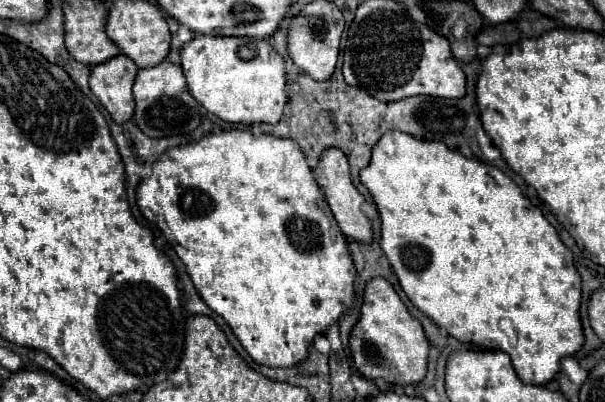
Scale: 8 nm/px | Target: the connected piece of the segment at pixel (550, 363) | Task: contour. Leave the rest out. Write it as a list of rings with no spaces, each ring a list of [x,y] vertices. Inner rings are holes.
[[[387,131],[379,141],[377,147],[373,147],[373,155],[369,161],[369,167],[361,171],[361,183],[369,189],[377,211],[381,219],[381,249],[387,255],[391,269],[395,271],[401,289],[411,299],[411,303],[427,315],[431,321],[435,321],[441,329],[445,329],[449,335],[453,335],[461,343],[469,343],[481,349],[501,349],[509,353],[511,363],[515,367],[517,377],[523,383],[533,385],[545,385],[555,377],[559,371],[559,359],[567,355],[575,355],[579,347],[583,345],[583,329],[579,321],[579,301],[581,301],[581,277],[573,265],[571,251],[561,243],[557,237],[557,231],[553,225],[543,217],[543,213],[531,205],[531,201],[519,191],[519,187],[497,167],[487,165],[483,161],[477,161],[473,157],[465,157],[455,149],[449,149],[441,141],[421,141],[413,135],[401,133],[401,131]]]

